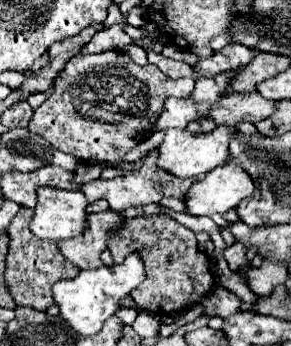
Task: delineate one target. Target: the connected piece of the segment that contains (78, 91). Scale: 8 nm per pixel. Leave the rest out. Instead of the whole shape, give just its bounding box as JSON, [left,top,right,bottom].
[28,50,194,174]

